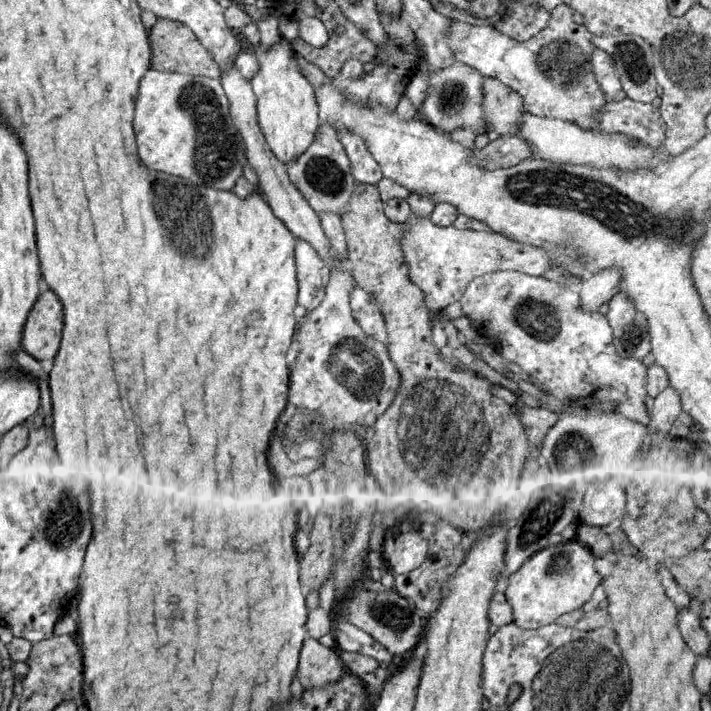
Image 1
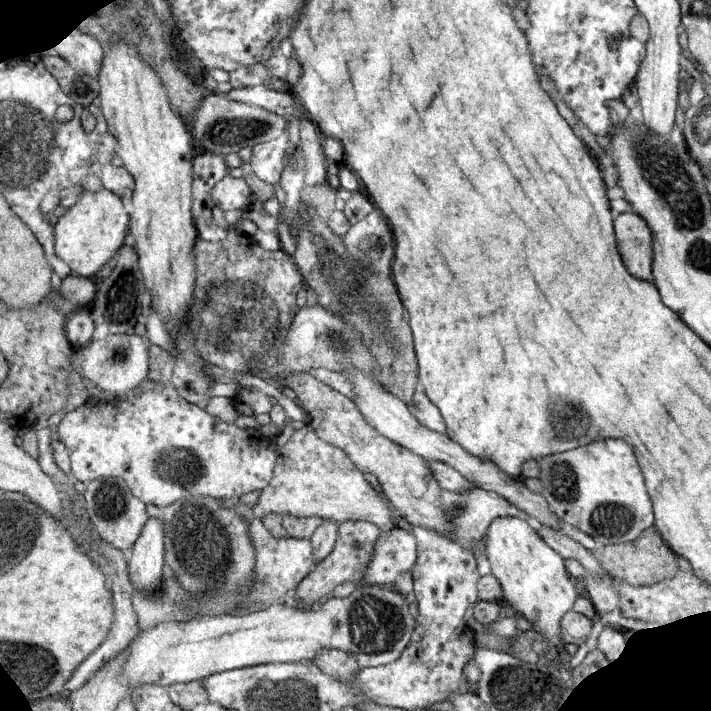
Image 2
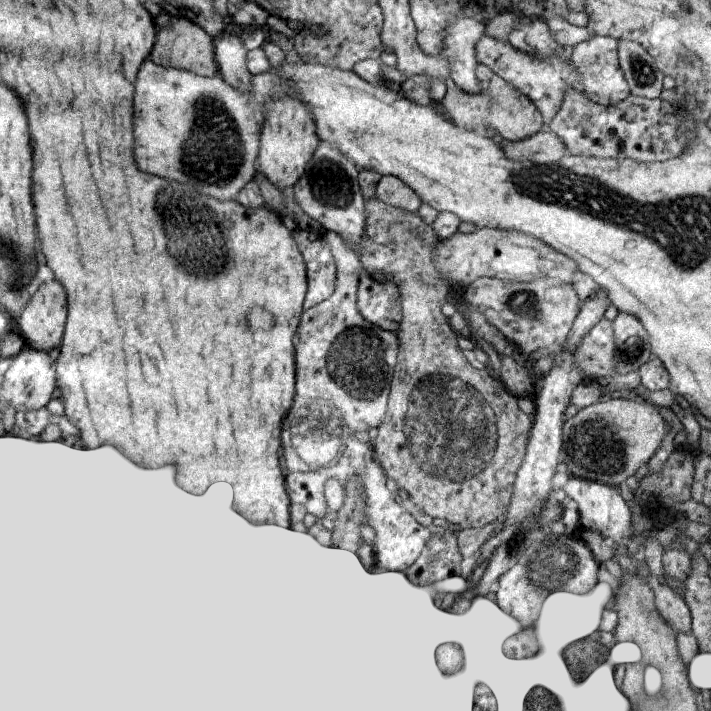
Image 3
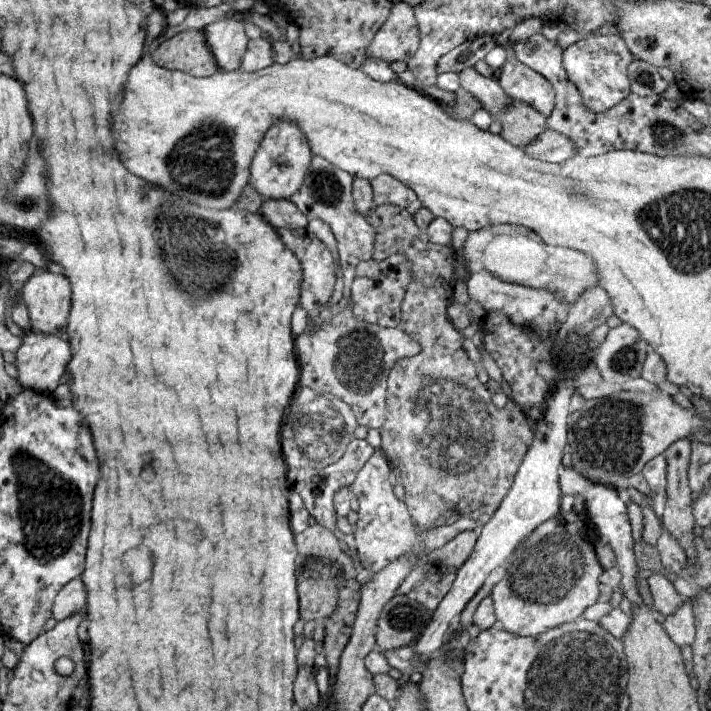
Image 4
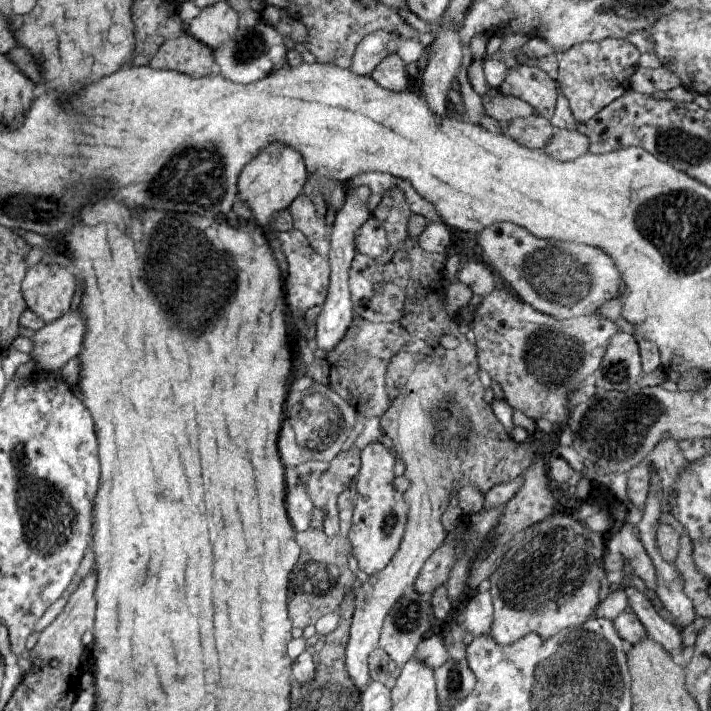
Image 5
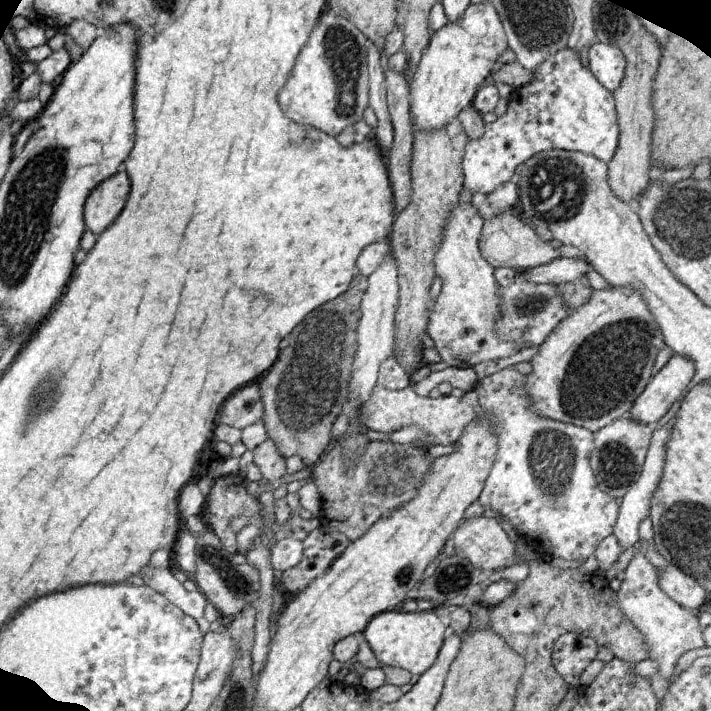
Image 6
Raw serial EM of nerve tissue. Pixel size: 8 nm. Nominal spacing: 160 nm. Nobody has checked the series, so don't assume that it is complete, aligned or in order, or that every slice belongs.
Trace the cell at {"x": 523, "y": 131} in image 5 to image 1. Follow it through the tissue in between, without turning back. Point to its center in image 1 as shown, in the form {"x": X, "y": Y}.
{"x": 504, "y": 108}

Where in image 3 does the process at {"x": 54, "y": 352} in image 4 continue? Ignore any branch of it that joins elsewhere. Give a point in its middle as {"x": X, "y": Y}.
{"x": 28, "y": 386}

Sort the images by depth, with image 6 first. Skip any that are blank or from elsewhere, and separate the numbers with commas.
6, 2, 1, 3, 4, 5

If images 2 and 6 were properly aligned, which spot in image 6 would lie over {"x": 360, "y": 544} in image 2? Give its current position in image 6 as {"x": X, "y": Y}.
{"x": 507, "y": 244}

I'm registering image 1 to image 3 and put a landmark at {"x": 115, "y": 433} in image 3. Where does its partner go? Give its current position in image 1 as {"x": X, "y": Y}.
{"x": 109, "y": 433}

